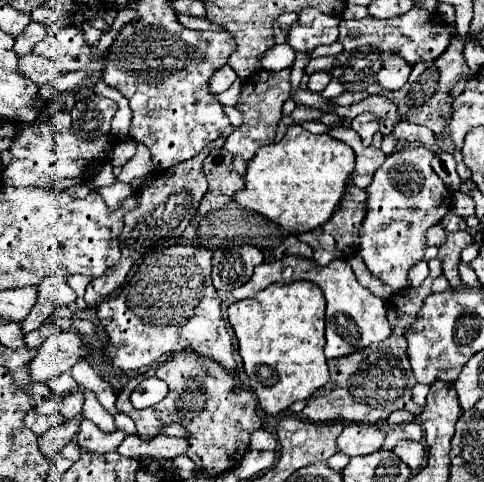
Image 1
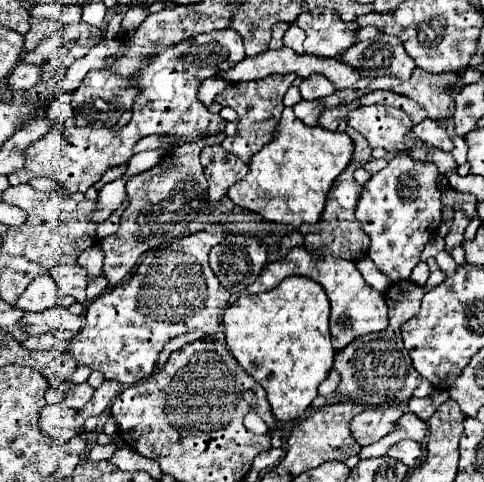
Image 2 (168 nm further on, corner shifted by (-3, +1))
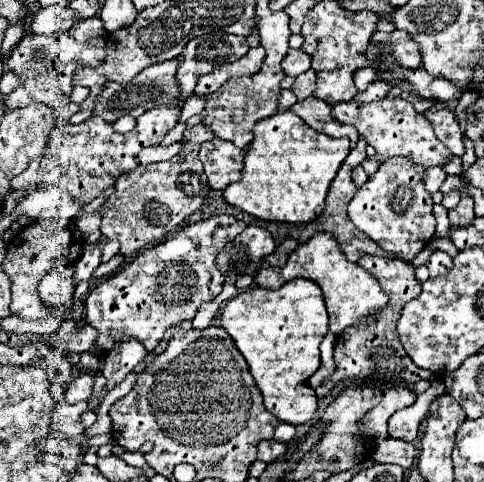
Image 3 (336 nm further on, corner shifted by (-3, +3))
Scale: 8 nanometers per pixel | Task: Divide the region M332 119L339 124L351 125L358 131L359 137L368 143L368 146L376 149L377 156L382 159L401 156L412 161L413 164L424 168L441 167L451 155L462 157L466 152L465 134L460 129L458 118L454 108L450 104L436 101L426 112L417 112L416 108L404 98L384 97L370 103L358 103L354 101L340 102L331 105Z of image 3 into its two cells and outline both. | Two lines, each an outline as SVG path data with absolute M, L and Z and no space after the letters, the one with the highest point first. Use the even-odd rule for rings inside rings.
M400 96L384 97L370 103L346 101L332 104L331 115L336 123L353 126L359 137L376 149L379 158L401 156L427 169L441 167L451 157L448 148L436 138L432 123Z
M436 101L423 114L432 123L436 138L448 148L451 155L462 157L466 152L465 134L460 129L454 108L450 104Z

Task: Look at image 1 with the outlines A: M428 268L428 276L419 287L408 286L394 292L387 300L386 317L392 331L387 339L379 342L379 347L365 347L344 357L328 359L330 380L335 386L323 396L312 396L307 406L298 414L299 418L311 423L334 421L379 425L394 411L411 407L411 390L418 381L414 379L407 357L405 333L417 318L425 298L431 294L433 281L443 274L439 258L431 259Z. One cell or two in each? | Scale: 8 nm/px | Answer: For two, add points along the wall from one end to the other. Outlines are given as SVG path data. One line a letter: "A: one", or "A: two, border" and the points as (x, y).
A: one

